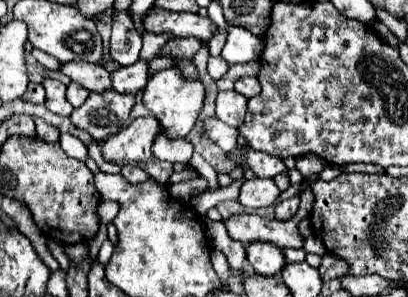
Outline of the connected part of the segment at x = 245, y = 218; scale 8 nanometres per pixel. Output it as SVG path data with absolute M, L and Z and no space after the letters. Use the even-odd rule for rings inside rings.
M310 185L306 189L309 190L300 193L301 201L297 213L288 221L264 219L260 215L234 215L232 219L226 221L228 235L244 245L264 241L264 243L274 243L280 249L286 247L300 249L304 245L304 237L298 231L298 223L310 215L314 201Z

